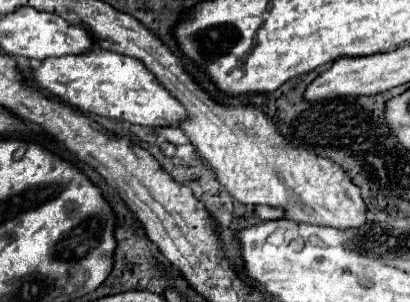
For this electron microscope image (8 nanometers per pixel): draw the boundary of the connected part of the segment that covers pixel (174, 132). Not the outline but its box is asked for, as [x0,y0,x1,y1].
[154,127,190,145]

